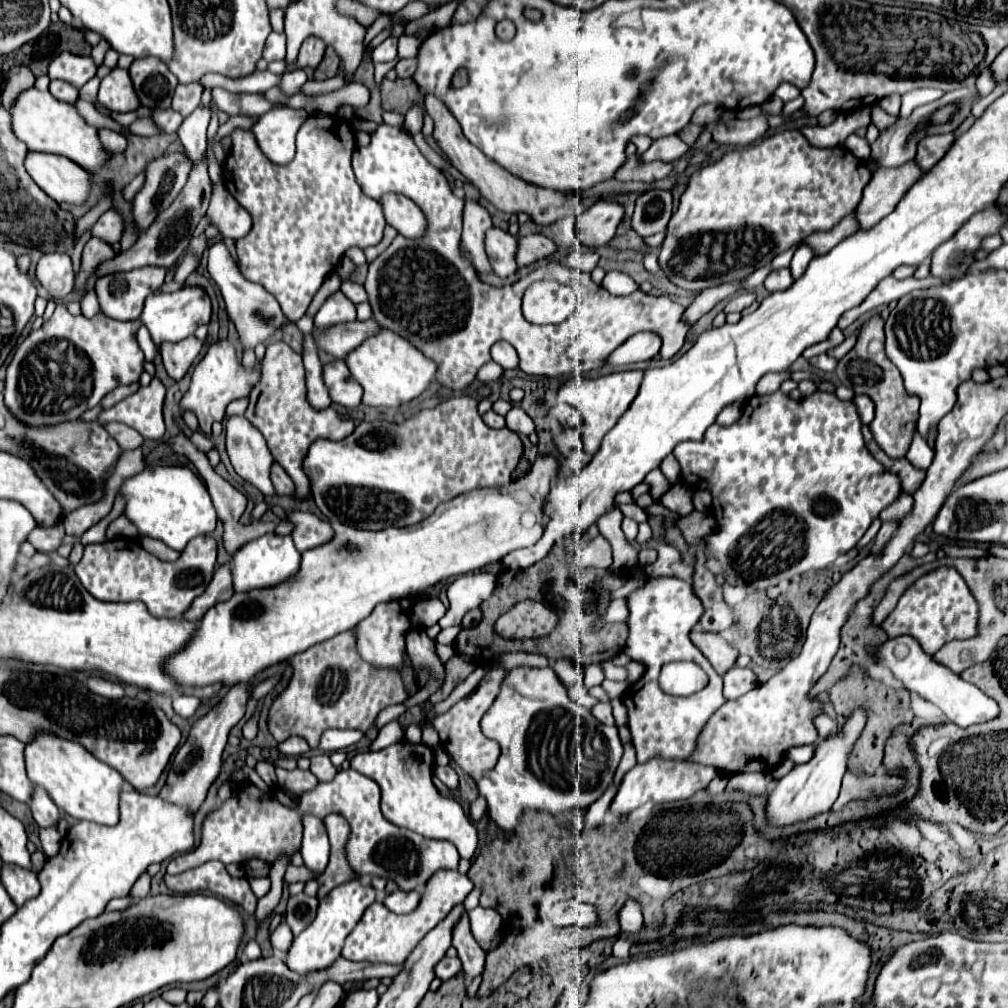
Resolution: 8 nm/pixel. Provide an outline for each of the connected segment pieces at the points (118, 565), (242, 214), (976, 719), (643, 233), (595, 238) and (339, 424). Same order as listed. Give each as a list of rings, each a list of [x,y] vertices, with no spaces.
[[[198,537],[186,545],[186,551],[174,561],[164,563],[142,549],[136,539],[114,539],[86,545],[82,561],[76,565],[76,575],[84,589],[100,601],[142,601],[154,617],[180,619],[190,603],[206,591],[216,569],[216,541]]]
[[[222,183],[214,185],[208,215],[212,219],[212,225],[216,225],[224,237],[242,239],[250,233],[252,227],[250,213],[238,205],[238,201],[226,191]]]
[[[902,635],[896,639],[886,641],[880,649],[878,649],[878,663],[882,663],[884,667],[888,667],[902,683],[908,691],[918,693],[920,697],[924,697],[926,701],[934,703],[936,707],[940,707],[946,717],[956,723],[958,727],[970,727],[970,725],[978,725],[978,723],[986,723],[994,717],[998,717],[998,705],[994,699],[990,699],[988,695],[984,695],[976,685],[966,683],[964,679],[960,679],[958,675],[954,675],[948,667],[936,663],[930,655],[926,655],[922,651],[922,647],[918,645],[916,639]]]
[[[648,191],[638,197],[636,211],[632,217],[632,229],[640,237],[648,237],[666,229],[672,215],[670,191]]]
[[[600,199],[586,213],[578,217],[576,237],[586,247],[604,247],[616,233],[616,227],[624,215],[620,203]]]
[[[284,341],[270,343],[266,349],[266,359],[262,363],[262,379],[256,385],[258,393],[250,395],[250,405],[244,417],[264,435],[266,445],[274,457],[274,461],[284,467],[284,471],[296,483],[296,497],[306,497],[310,493],[308,477],[302,471],[302,459],[312,441],[318,437],[326,437],[332,441],[340,441],[348,437],[354,427],[346,427],[346,419],[334,415],[334,409],[314,409],[310,407],[302,389],[306,389],[306,371],[302,365],[302,355],[292,351]]]

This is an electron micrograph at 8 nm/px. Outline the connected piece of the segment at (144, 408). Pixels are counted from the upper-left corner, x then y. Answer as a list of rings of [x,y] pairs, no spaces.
[[[154,377],[148,387],[140,387],[134,395],[122,399],[114,407],[102,409],[96,421],[102,427],[108,423],[124,423],[136,429],[144,439],[160,441],[166,431],[162,419],[164,393],[164,385]]]

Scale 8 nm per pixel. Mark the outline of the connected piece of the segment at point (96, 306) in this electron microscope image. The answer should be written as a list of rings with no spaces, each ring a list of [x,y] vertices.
[[[88,291],[84,297],[82,297],[82,315],[84,317],[88,317],[88,319],[92,319],[94,315],[98,315],[98,313],[102,313],[102,309],[100,309],[100,303],[98,303],[98,297],[96,297],[96,293],[94,291]]]

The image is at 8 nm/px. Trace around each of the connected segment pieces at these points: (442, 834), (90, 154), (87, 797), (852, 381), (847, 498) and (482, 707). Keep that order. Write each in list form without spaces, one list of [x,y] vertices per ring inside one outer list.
[[[406,741],[390,745],[382,751],[358,753],[352,759],[352,769],[374,779],[382,791],[382,813],[391,823],[424,835],[428,839],[444,839],[456,845],[462,857],[474,857],[478,849],[478,831],[462,805],[454,799],[446,799],[432,783],[434,751],[426,745],[410,745]]]
[[[32,87],[32,89],[20,93],[20,97],[10,113],[12,113],[12,127],[14,127],[16,137],[20,141],[24,141],[30,151],[64,155],[92,173],[106,167],[106,163],[112,159],[112,155],[106,151],[106,147],[102,145],[102,141],[98,137],[98,129],[88,125],[74,105],[54,99],[48,91],[42,93]]]
[[[42,733],[26,745],[26,769],[28,777],[38,787],[44,787],[52,801],[70,817],[102,825],[118,823],[118,799],[124,779],[110,765],[98,761],[94,755],[82,749],[82,745]]]
[[[880,315],[872,317],[860,331],[856,347],[838,361],[836,375],[842,385],[850,387],[854,393],[868,395],[876,405],[876,417],[870,425],[878,445],[890,455],[890,457],[904,457],[906,449],[912,441],[912,433],[916,429],[918,421],[918,397],[906,395],[906,387],[902,383],[900,371],[886,359],[884,353],[884,321]]]
[[[776,391],[772,395],[754,395],[752,399],[746,401],[742,417],[736,423],[732,423],[728,427],[720,427],[718,423],[714,423],[706,431],[704,441],[700,441],[700,443],[680,443],[672,453],[674,453],[676,461],[682,467],[682,479],[686,483],[696,485],[698,489],[706,489],[706,491],[712,493],[712,515],[718,521],[718,531],[712,533],[706,539],[706,543],[708,543],[706,567],[717,576],[722,575],[724,571],[724,579],[730,585],[736,585],[736,579],[740,577],[744,583],[748,583],[756,589],[768,589],[768,587],[772,587],[772,585],[776,585],[784,579],[792,579],[794,575],[802,575],[806,571],[826,569],[840,555],[854,549],[854,545],[862,539],[862,535],[872,525],[872,521],[890,503],[894,503],[894,499],[898,499],[901,492],[899,477],[890,473],[890,471],[886,471],[884,465],[878,463],[870,455],[870,451],[866,449],[864,439],[862,439],[862,423],[860,423],[860,417],[856,413],[856,405],[852,401],[840,401],[834,393],[816,391],[816,393],[812,393],[810,397],[806,397],[802,401],[792,401],[782,391]]]
[[[500,665],[492,667],[492,669],[484,675],[484,679],[480,681],[480,685],[478,685],[470,695],[466,695],[464,699],[460,699],[454,707],[450,707],[450,709],[448,709],[446,713],[442,713],[442,715],[434,715],[434,713],[432,713],[434,705],[432,705],[430,701],[426,701],[426,707],[424,707],[424,709],[426,709],[426,719],[428,719],[428,721],[434,725],[434,729],[438,731],[440,743],[442,743],[444,751],[446,751],[474,781],[478,781],[478,779],[482,777],[482,771],[494,767],[496,761],[498,761],[498,755],[500,755],[498,743],[494,743],[494,741],[490,741],[490,739],[486,739],[486,737],[482,735],[482,731],[480,731],[480,719],[482,719],[482,715],[486,713],[486,709],[494,703],[494,699],[498,697],[502,679],[506,679],[506,675],[508,675],[508,671],[506,671],[504,667],[500,667]]]

